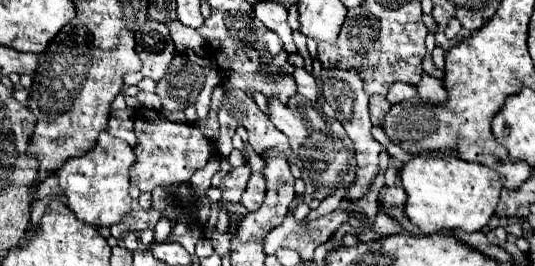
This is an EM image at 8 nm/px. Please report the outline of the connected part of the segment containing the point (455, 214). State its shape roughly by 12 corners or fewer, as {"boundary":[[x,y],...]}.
{"boundary":[[451,154],[403,164],[405,214],[425,234],[479,232],[501,176]]}

